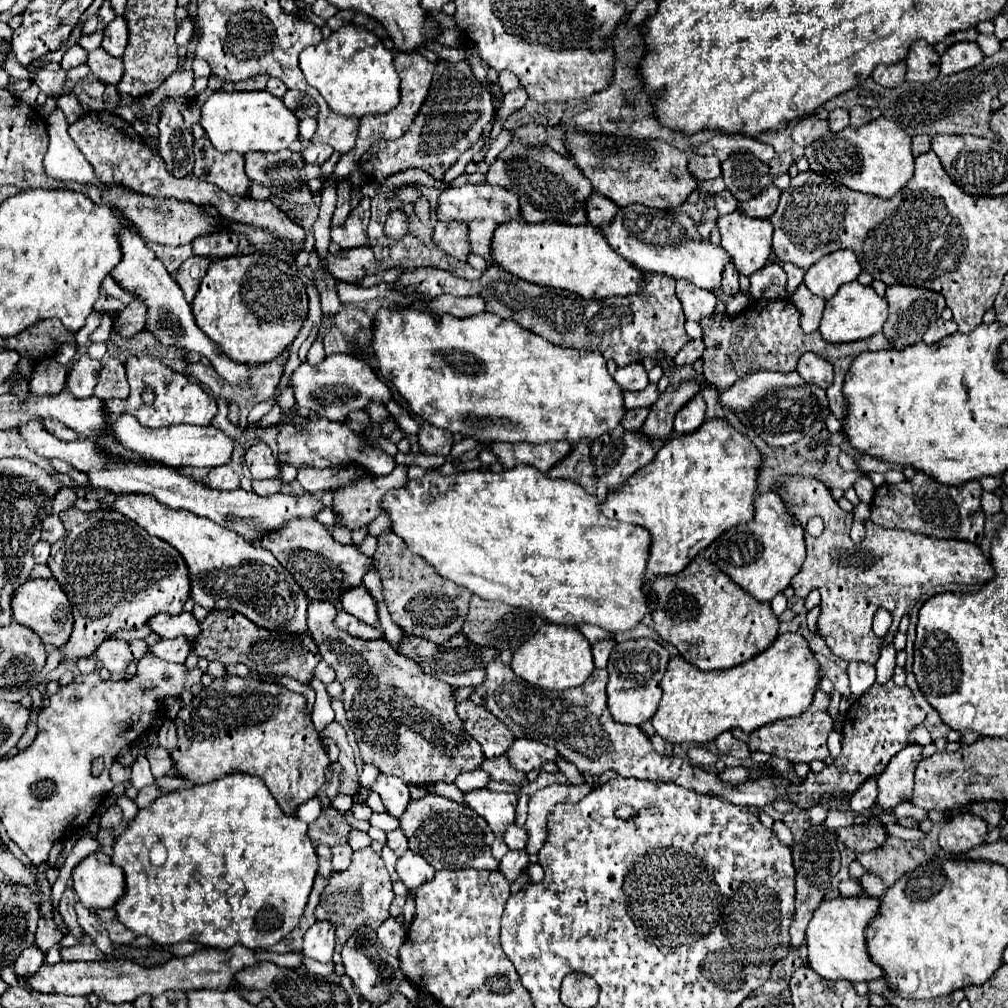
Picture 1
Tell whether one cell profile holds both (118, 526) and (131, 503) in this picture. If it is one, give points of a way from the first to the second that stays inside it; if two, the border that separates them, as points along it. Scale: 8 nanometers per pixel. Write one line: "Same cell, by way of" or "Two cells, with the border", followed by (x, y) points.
Two cells, with the border (111, 508), (125, 514), (125, 517), (131, 518), (137, 525), (141, 526), (141, 529), (146, 530), (148, 534), (171, 545)

